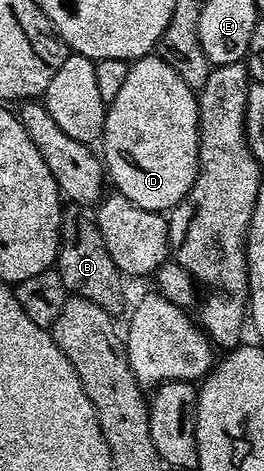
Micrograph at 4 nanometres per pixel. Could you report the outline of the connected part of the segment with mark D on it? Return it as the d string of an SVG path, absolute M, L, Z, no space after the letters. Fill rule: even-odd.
M162 58L136 59L123 88L105 111L103 165L108 181L117 185L116 193L127 196L139 208L172 211L185 201L197 179L200 139L197 94Z

